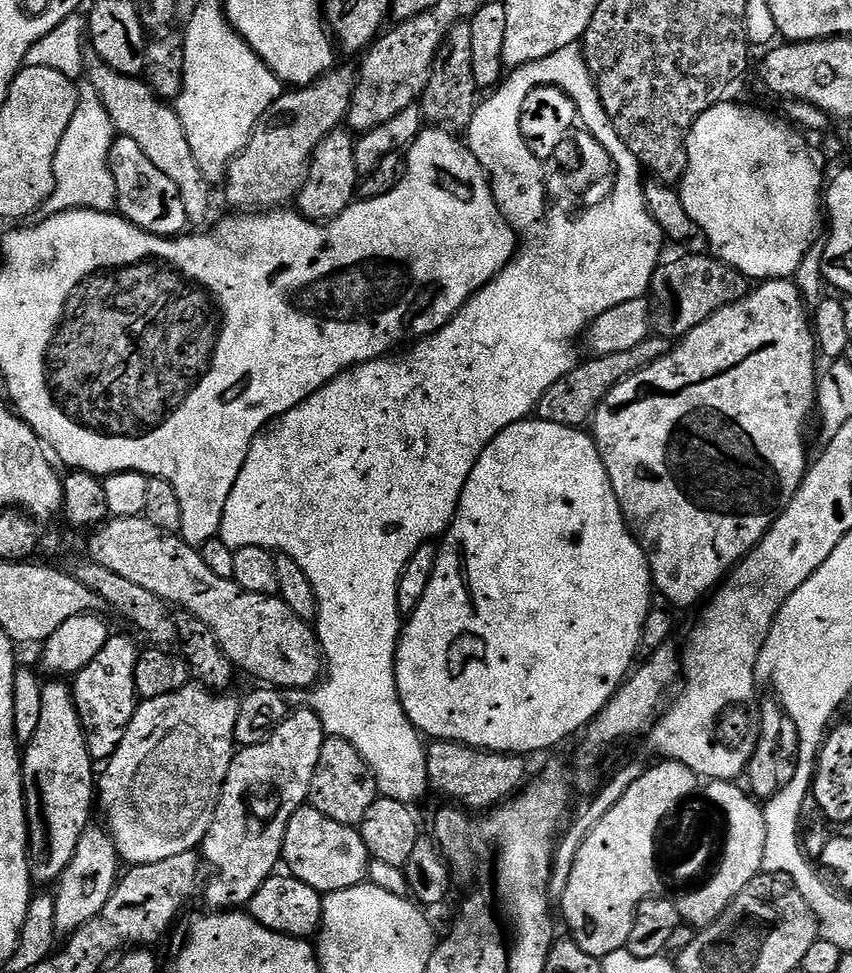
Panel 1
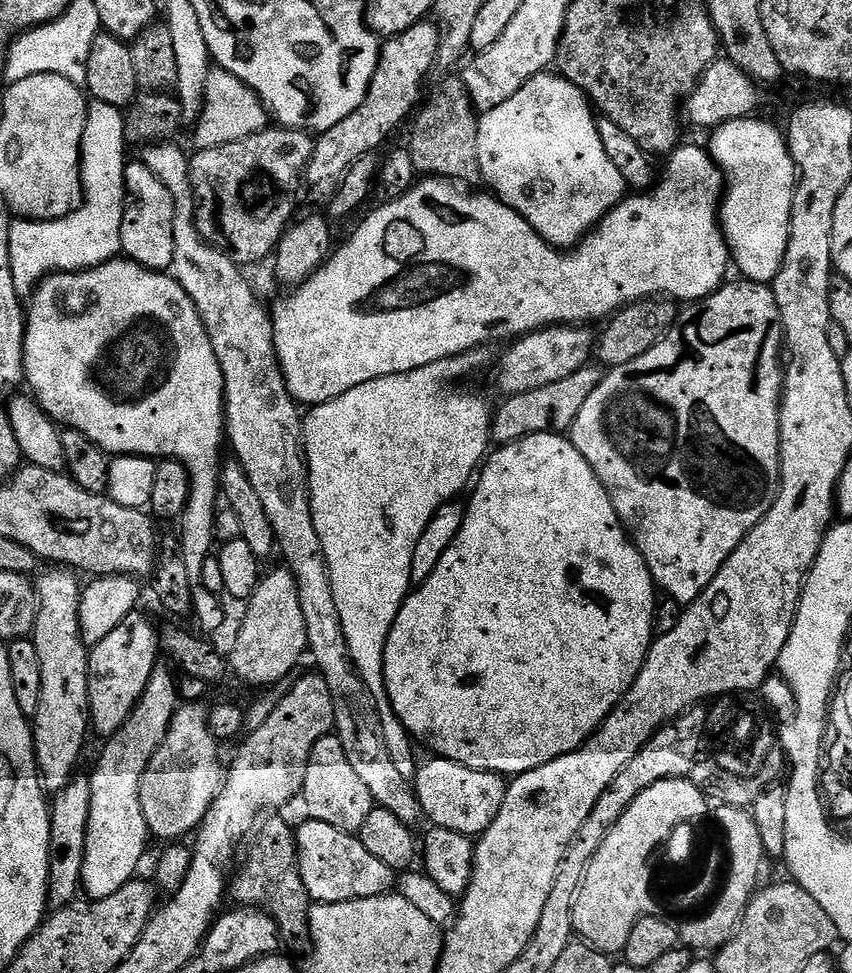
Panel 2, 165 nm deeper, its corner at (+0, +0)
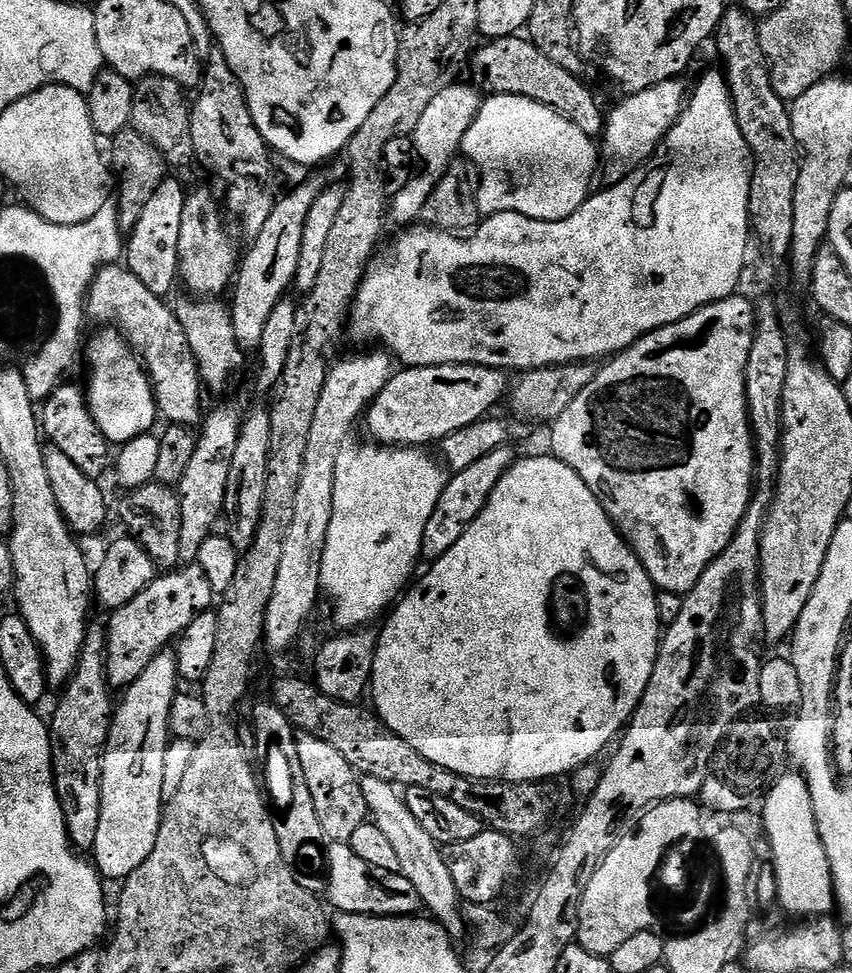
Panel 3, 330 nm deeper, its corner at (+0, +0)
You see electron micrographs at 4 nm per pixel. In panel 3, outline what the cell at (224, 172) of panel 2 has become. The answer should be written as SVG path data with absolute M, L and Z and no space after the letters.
M200 188L185 199L182 210L182 230L178 233L178 276L196 298L216 298L221 295L219 292L227 293L238 271L236 244L228 237L228 228L220 217L218 200L217 204L210 189Z

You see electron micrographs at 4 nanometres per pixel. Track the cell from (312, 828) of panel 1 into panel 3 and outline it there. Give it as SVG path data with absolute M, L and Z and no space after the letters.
M332 842L328 848L328 900L337 913L349 912L363 916L414 916L421 911L418 890L414 890L410 878L399 872L387 872L372 868L347 842Z

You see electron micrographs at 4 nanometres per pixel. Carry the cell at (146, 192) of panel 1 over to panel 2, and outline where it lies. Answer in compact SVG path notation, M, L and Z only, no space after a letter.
M143 162L125 163L124 185L128 191L128 199L122 218L123 255L143 268L151 268L154 272L164 272L174 265L174 198L170 198L170 190L158 182L158 177L150 171L150 166Z

